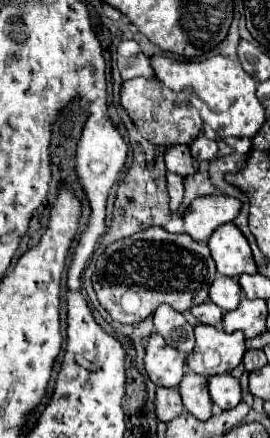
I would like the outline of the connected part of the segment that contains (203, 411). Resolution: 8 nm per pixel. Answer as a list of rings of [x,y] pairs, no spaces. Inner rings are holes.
[[[192,370],[184,372],[182,382],[178,384],[182,394],[184,408],[198,420],[212,416],[212,400],[208,396],[208,378],[202,374],[194,374]]]

